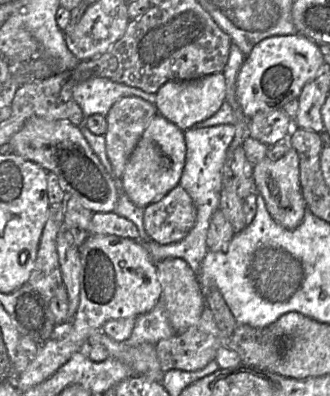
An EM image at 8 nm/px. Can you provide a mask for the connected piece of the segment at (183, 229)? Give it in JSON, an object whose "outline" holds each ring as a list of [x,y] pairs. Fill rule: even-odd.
{"outline":[[[178,184],[144,208],[144,228],[151,240],[166,245],[184,239],[195,225],[196,216],[192,198]]]}

